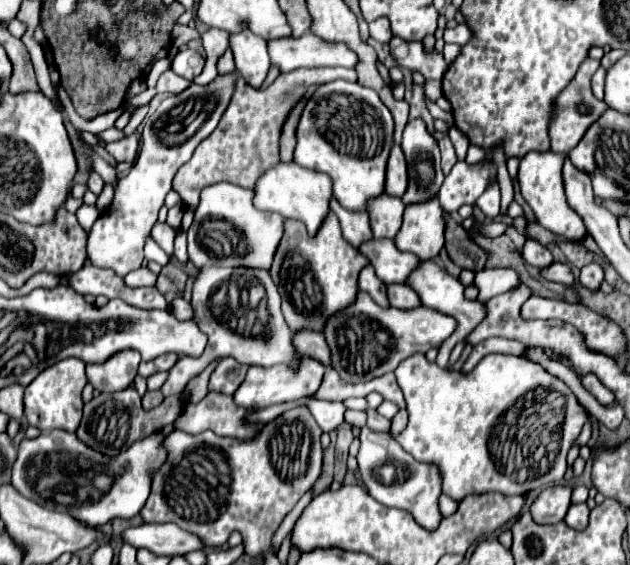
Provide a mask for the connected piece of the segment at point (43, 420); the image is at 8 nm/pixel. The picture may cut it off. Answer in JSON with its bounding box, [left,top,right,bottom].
[24,358,86,432]

